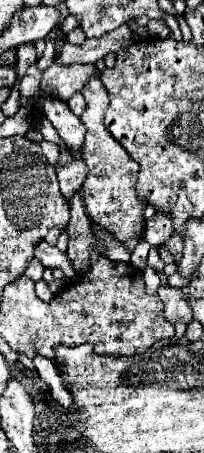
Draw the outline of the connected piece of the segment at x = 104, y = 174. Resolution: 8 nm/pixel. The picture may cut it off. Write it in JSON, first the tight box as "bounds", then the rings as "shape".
{"bounds":[80,76,146,252],"shape":[[[94,76],[90,80],[88,88],[84,90],[84,98],[86,98],[86,112],[80,116],[88,128],[86,140],[84,140],[84,150],[82,150],[84,162],[88,166],[88,176],[86,176],[86,182],[82,188],[84,206],[94,224],[98,224],[102,230],[110,232],[120,244],[124,244],[132,252],[134,246],[142,240],[142,232],[144,232],[142,214],[146,208],[146,204],[142,204],[142,200],[138,200],[136,190],[134,190],[138,164],[130,158],[130,154],[124,148],[120,148],[118,142],[114,142],[114,138],[110,136],[110,132],[104,126],[104,110],[108,108],[108,96],[106,96],[106,90],[102,88],[102,82],[98,80],[98,76]]]}

